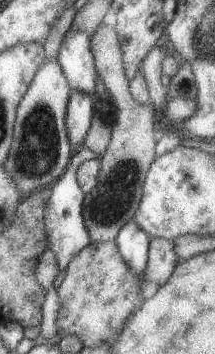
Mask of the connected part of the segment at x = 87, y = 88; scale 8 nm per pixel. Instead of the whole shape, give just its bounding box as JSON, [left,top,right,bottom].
[56,29,98,98]

